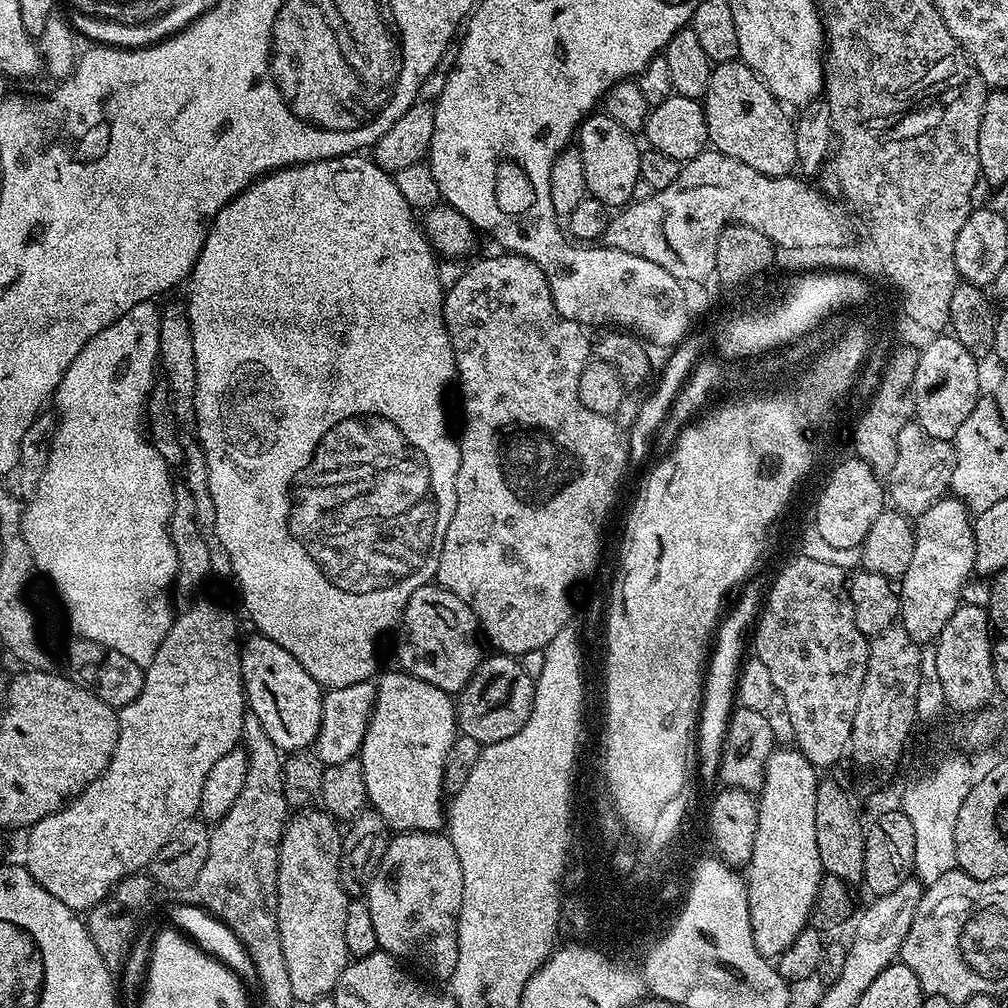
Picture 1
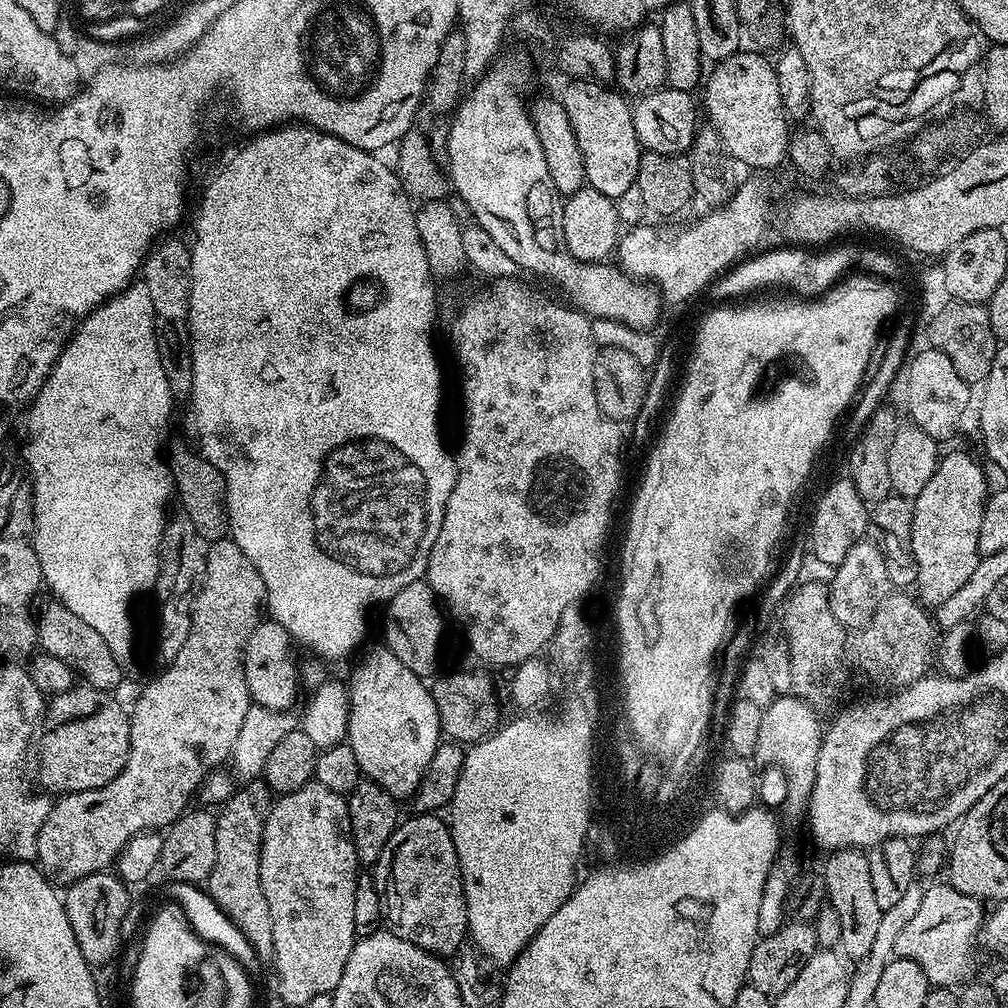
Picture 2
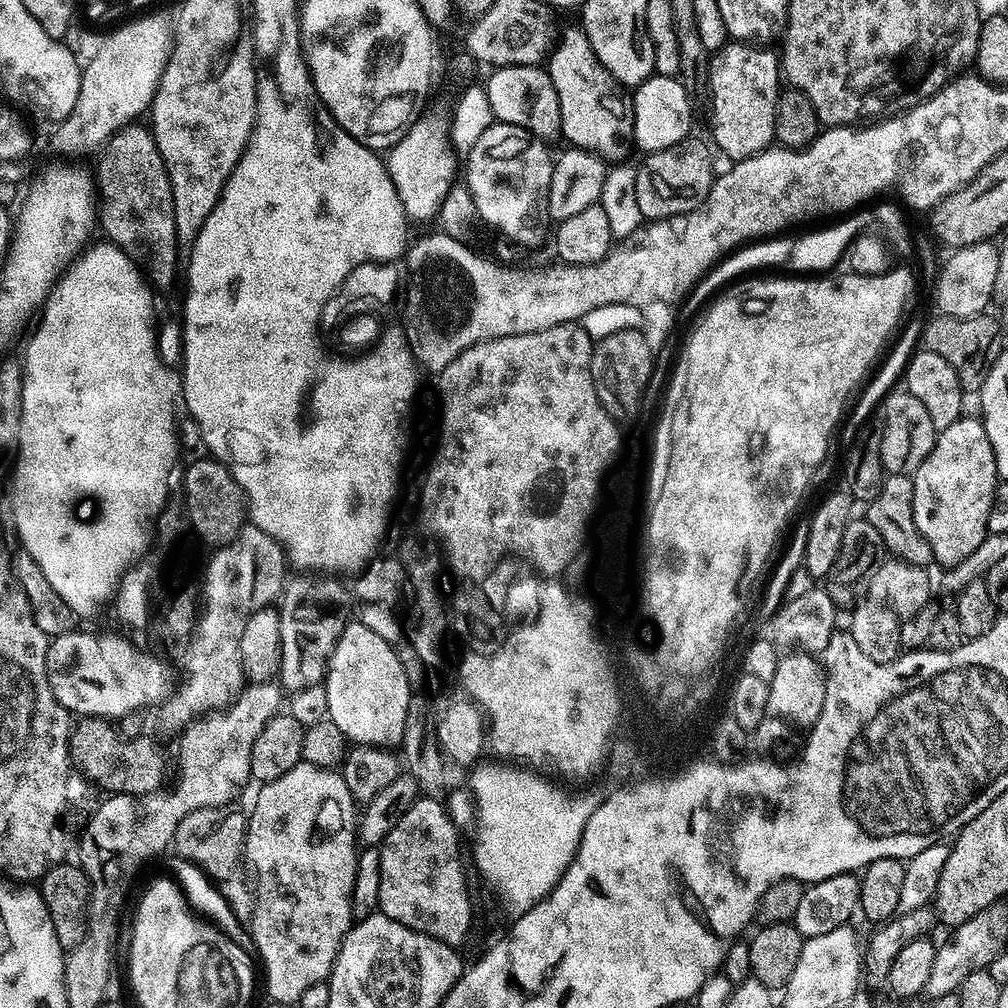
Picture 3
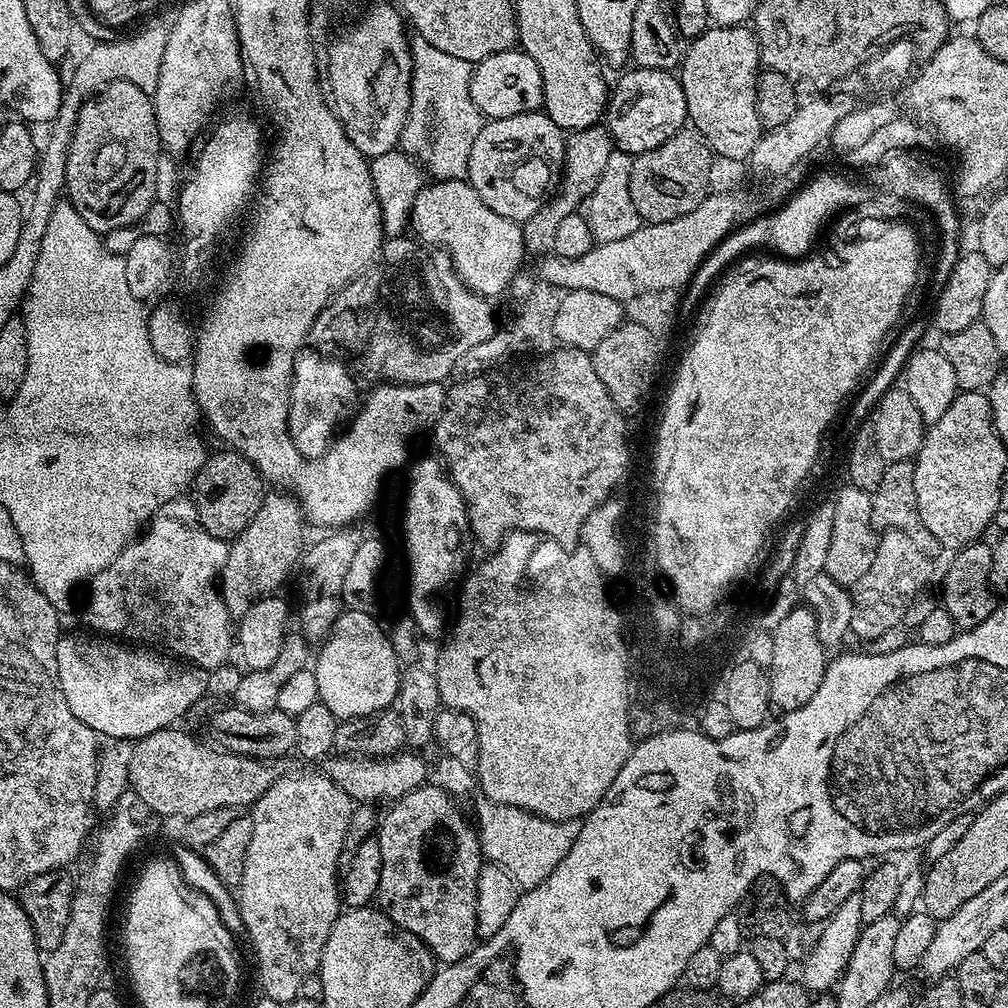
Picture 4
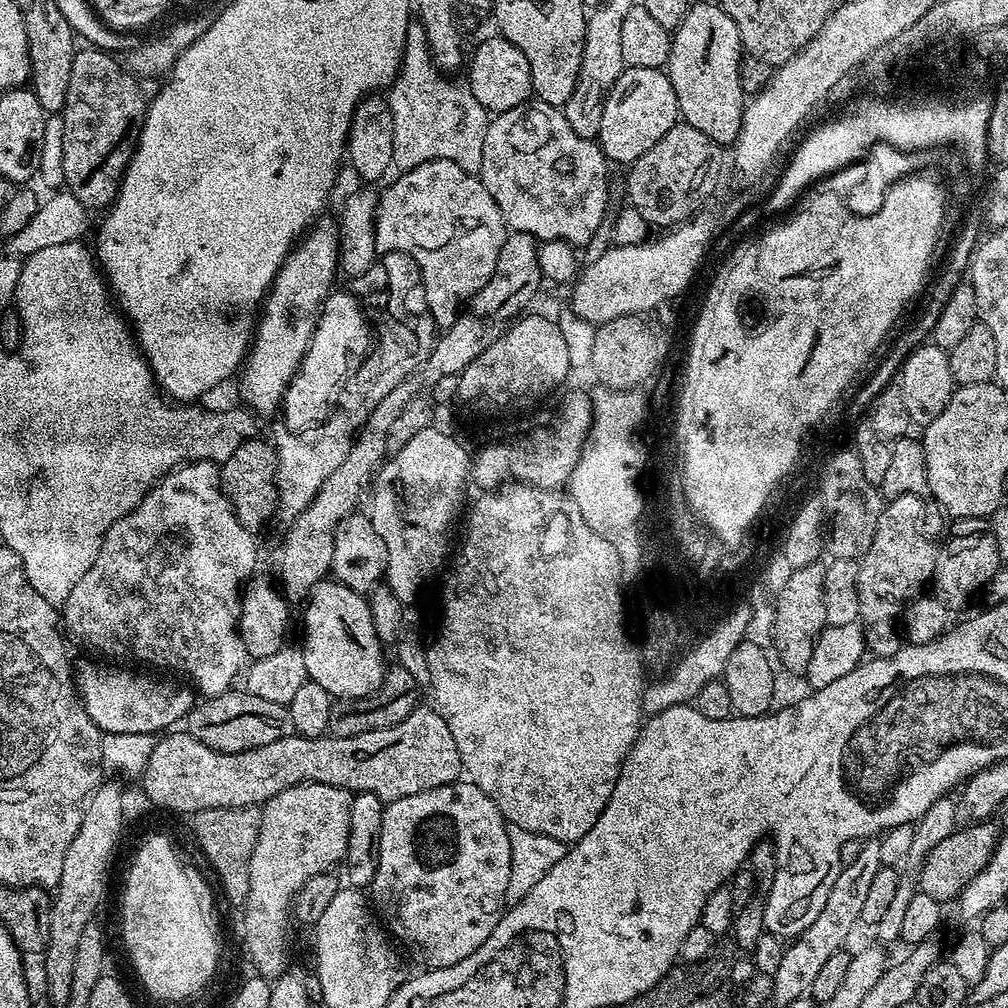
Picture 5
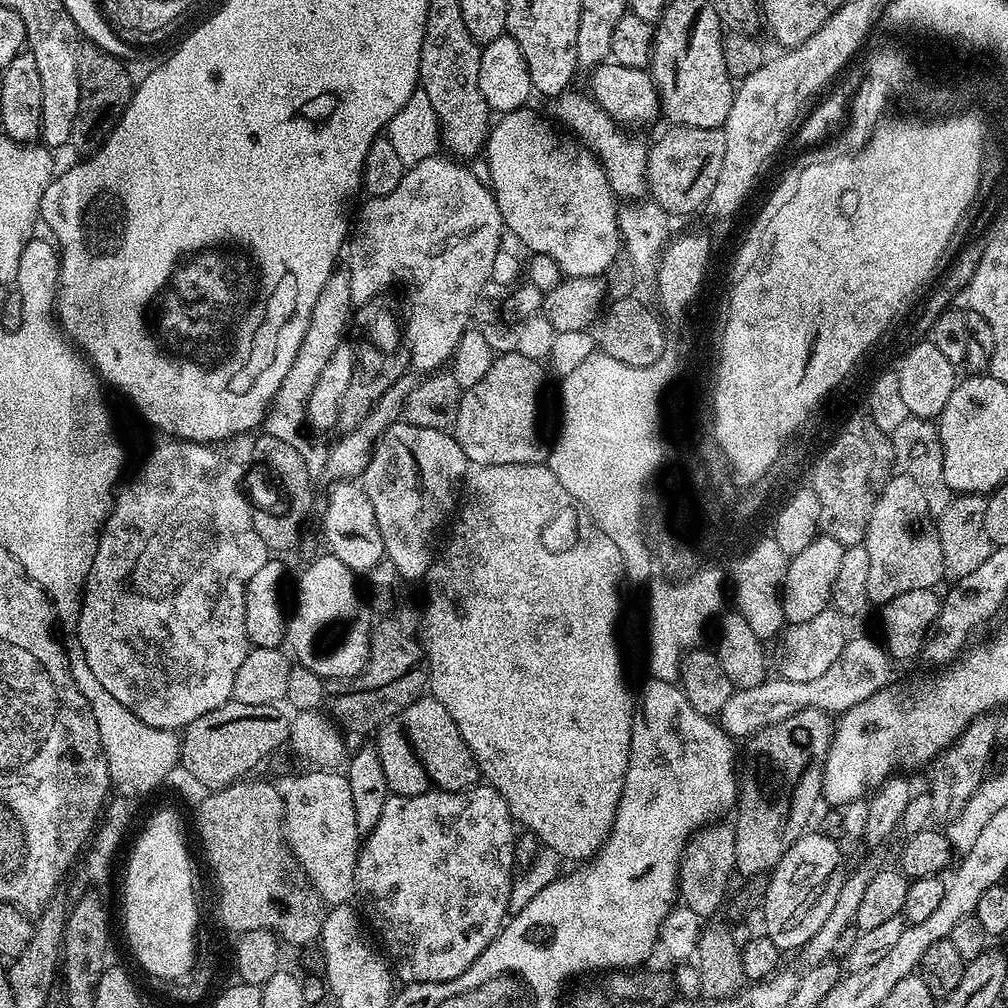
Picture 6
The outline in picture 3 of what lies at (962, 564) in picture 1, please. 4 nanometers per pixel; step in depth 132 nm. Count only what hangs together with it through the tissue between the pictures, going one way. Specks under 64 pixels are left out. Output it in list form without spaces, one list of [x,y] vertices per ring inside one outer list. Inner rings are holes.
[[[961,418],[955,420],[950,426],[937,431],[936,441],[930,454],[912,476],[914,522],[918,526],[922,538],[926,538],[926,542],[930,546],[933,561],[943,564],[945,568],[952,568],[956,563],[969,557],[974,550],[978,549],[978,546],[981,546],[989,534],[990,506],[994,502],[997,483],[994,450],[990,446],[990,438],[986,438],[986,430],[979,419]]]

